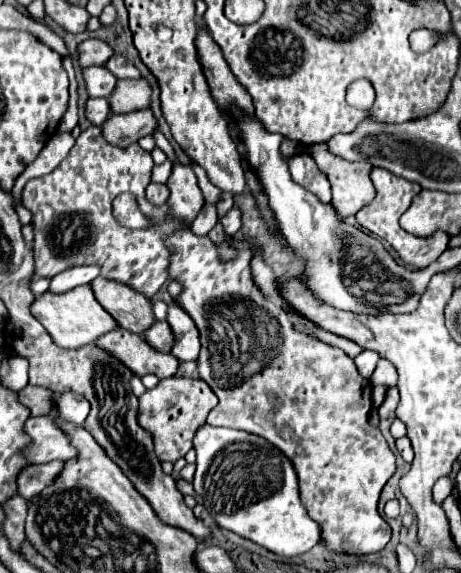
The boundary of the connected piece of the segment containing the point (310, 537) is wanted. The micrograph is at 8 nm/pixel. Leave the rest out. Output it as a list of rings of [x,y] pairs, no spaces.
[[[201,425],[193,437],[193,449],[197,451],[193,489],[219,527],[279,557],[303,555],[321,541],[319,525],[307,515],[299,501],[297,473],[291,461],[269,441],[237,429]]]

